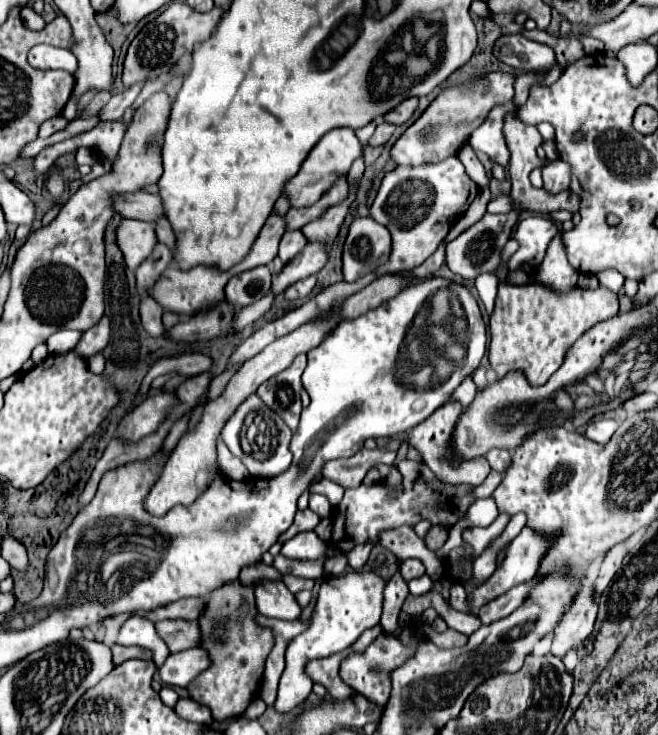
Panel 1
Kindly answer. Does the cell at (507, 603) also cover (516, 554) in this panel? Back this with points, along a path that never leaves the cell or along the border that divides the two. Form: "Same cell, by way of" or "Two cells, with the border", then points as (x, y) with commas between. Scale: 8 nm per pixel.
Two cells, with the border (477, 613), (484, 604), (505, 594), (514, 586), (528, 582), (528, 580), (531, 580), (539, 573)

